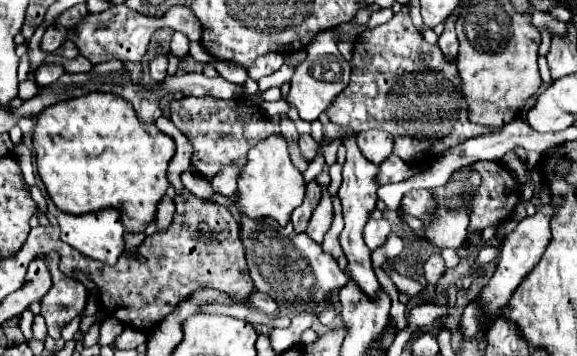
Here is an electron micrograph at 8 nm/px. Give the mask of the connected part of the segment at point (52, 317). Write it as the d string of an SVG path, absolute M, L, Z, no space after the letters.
M52 253L46 257L46 265L52 273L52 289L42 297L42 317L46 319L48 335L60 339L60 331L68 325L86 305L86 287L60 273L58 261Z

